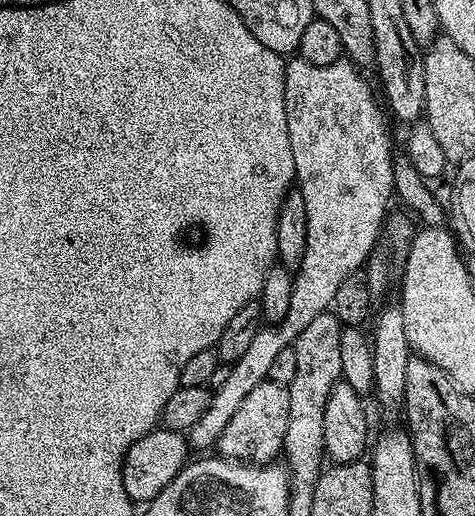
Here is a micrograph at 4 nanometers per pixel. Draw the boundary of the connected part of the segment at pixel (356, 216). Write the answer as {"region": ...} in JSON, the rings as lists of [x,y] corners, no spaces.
{"region":[[[299,58],[292,59],[284,65],[286,130],[290,134],[290,150],[294,150],[294,184],[306,202],[306,252],[302,254],[300,267],[294,272],[289,312],[281,321],[261,327],[260,332],[254,334],[254,342],[250,342],[242,358],[238,358],[238,362],[231,364],[223,373],[224,381],[222,376],[215,385],[206,414],[202,414],[202,418],[198,418],[198,422],[194,422],[194,426],[186,433],[187,443],[191,447],[192,444],[196,448],[219,445],[222,430],[226,430],[226,425],[230,418],[234,418],[239,404],[246,399],[246,394],[250,394],[254,386],[268,379],[270,365],[275,356],[281,350],[293,347],[298,334],[306,330],[306,325],[313,318],[318,318],[318,314],[333,307],[338,286],[346,278],[357,275],[367,265],[368,257],[377,247],[376,239],[377,242],[381,239],[382,229],[390,212],[388,203],[394,200],[394,148],[388,141],[388,128],[384,125],[384,116],[380,113],[379,106],[376,105],[376,96],[372,93],[371,86],[359,76],[361,73],[356,65],[344,58],[330,66],[314,66]]]}

